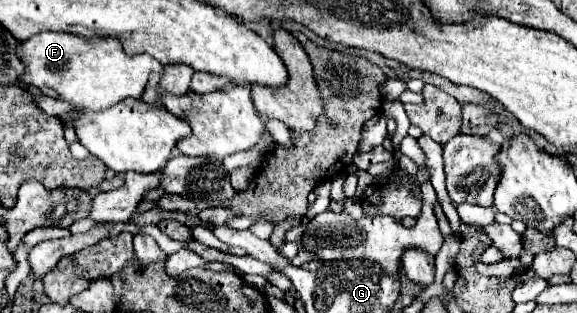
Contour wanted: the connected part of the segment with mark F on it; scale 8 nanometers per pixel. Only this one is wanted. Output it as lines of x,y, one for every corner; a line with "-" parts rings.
40,32
32,36
30,40
20,44
20,58
26,64
26,72
20,76
20,82
36,86
44,96
60,98
66,102
72,102
84,110
106,110
108,106
118,104
124,98
140,98
140,94
146,90
150,74
164,72
164,66
156,62
150,54
134,54
128,56
124,50
124,42
112,36
96,36
96,38
84,38
78,34
68,32

